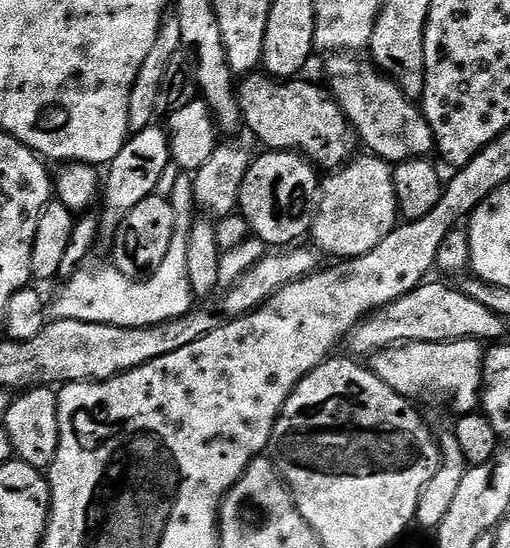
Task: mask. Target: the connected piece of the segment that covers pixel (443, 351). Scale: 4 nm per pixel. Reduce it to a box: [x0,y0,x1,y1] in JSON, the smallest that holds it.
[370,338,485,415]

